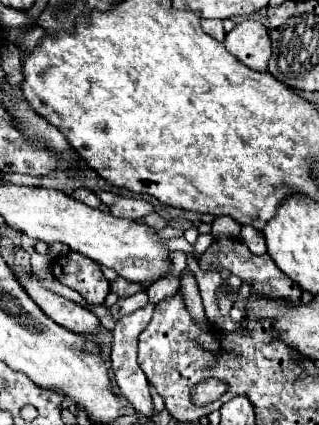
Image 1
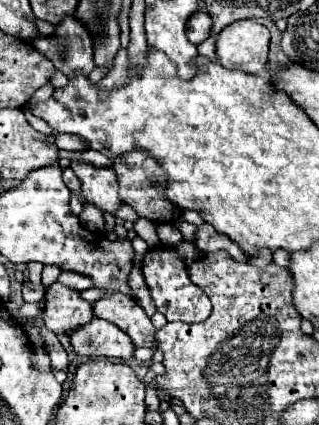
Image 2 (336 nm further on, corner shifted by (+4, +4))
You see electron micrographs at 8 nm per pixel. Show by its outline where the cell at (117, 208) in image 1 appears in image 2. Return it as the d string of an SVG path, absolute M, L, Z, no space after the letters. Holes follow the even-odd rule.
M75 160L71 162L71 170L79 178L81 192L91 204L111 214L121 206L121 200L117 196L119 182L111 168L97 168L91 162Z

